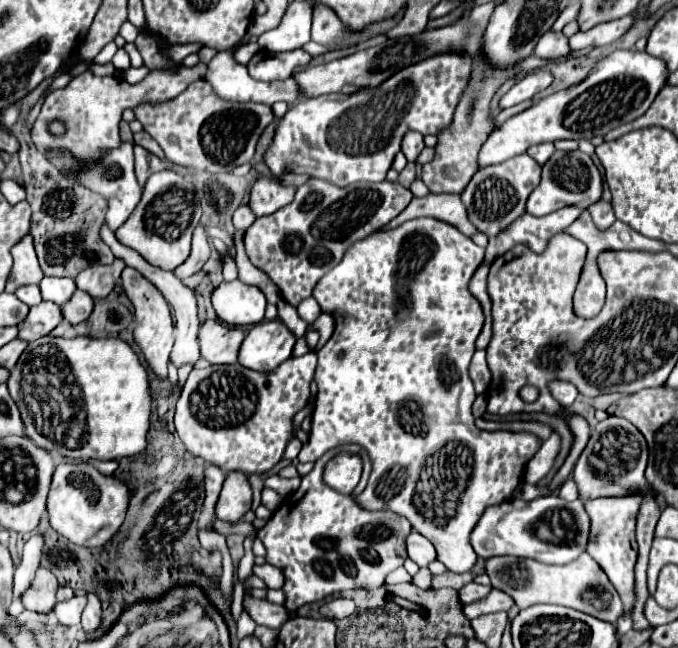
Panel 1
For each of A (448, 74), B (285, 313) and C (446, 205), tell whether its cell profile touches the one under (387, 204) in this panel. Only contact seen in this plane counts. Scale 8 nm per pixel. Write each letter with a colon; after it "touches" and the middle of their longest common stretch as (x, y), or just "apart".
A: touches (346, 184)
B: touches (288, 302)
C: touches (399, 213)

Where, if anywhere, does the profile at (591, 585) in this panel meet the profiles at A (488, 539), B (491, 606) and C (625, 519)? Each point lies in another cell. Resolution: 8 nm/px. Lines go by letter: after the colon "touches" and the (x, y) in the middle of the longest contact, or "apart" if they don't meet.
A: touches (535, 559)
B: touches (504, 592)
C: touches (608, 579)

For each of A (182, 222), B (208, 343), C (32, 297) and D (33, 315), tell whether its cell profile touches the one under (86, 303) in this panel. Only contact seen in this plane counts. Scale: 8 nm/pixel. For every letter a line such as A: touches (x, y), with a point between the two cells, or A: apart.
A: apart
B: apart
C: apart
D: touches (61, 312)

